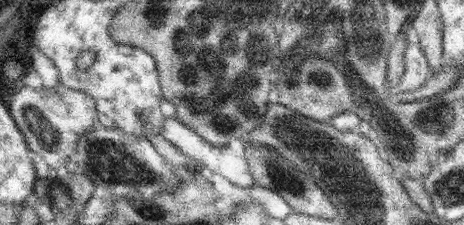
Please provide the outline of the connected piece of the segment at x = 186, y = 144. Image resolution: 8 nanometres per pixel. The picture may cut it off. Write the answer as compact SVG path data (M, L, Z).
M163 117L162 126L160 126L160 134L171 145L174 145L182 155L198 161L198 165L204 166L212 170L214 173L223 175L230 183L242 187L242 189L252 189L256 186L254 182L254 176L250 174L250 166L248 166L248 160L246 160L245 145L243 141L238 139L232 139L228 145L224 146L212 146L206 141L203 141L198 137L198 133L186 127L186 125L180 124L173 117Z

